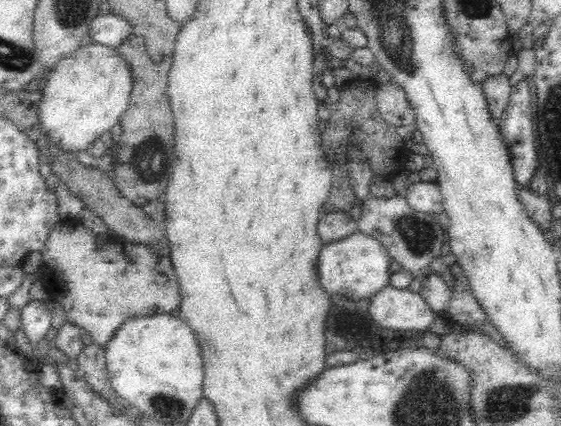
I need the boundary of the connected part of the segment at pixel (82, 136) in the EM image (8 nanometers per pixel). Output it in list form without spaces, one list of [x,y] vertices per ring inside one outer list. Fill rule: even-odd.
[[[94,40],[88,46],[78,47],[69,52],[44,76],[46,76],[46,88],[41,96],[38,118],[42,129],[48,133],[48,138],[55,143],[60,143],[67,151],[87,150],[88,145],[95,138],[118,124],[120,116],[128,108],[134,87],[132,68],[127,59],[120,55],[118,47],[104,45]]]

